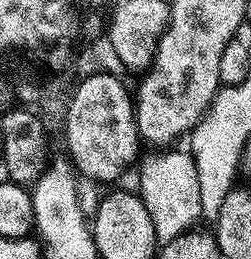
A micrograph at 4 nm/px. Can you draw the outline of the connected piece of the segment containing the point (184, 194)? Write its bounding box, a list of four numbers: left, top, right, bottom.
[138,149,201,243]

